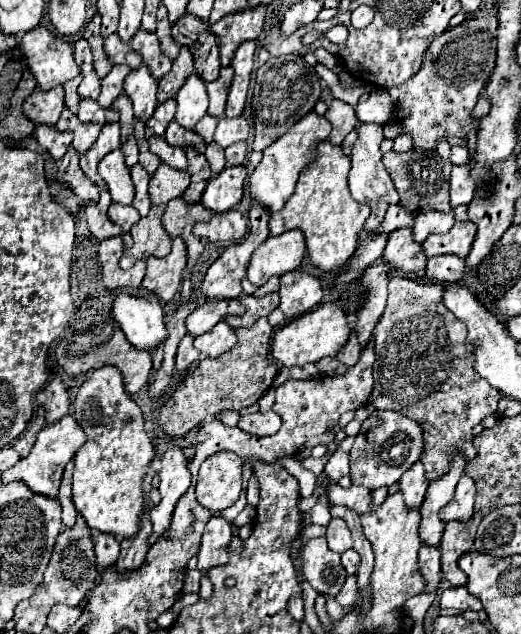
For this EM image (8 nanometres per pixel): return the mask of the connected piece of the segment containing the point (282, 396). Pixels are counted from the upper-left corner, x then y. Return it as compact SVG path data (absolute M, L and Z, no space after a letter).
M371 338L369 344L363 348L361 360L353 368L349 368L345 374L319 376L319 378L311 378L311 380L287 380L285 384L281 384L277 388L275 400L277 400L277 414L281 416L283 426L275 436L257 438L257 436L251 436L251 434L239 430L237 426L233 426L233 428L225 426L221 420L203 424L193 440L193 456L189 460L189 470L193 474L193 480L197 478L199 464L219 450L231 450L231 452L243 456L241 498L231 508L221 510L219 516L223 516L227 522L233 522L237 518L237 514L247 506L246 491L249 478L253 473L252 461L249 458L263 458L265 462L275 462L275 458L279 458L279 456L295 456L295 452L311 436L319 436L319 434L325 434L327 430L331 430L343 412L357 410L359 406L367 404L367 400L373 392L373 376L371 376L373 362L375 362L375 350L373 350L373 338Z

